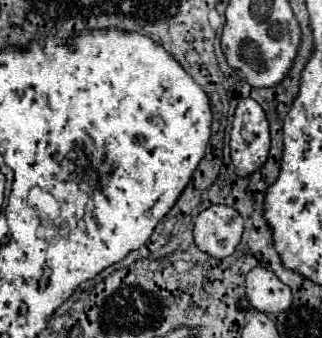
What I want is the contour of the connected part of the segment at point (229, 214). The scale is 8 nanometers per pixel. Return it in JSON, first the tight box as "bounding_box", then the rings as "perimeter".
{"bounding_box":[194,204,242,258],"perimeter":[[[212,204],[200,212],[194,224],[196,246],[212,258],[230,256],[242,236],[242,216],[232,206]]]}

